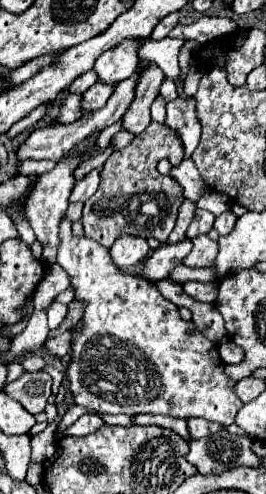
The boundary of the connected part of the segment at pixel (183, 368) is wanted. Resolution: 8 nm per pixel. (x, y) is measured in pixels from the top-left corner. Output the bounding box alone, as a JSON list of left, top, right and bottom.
[57,217,243,427]

